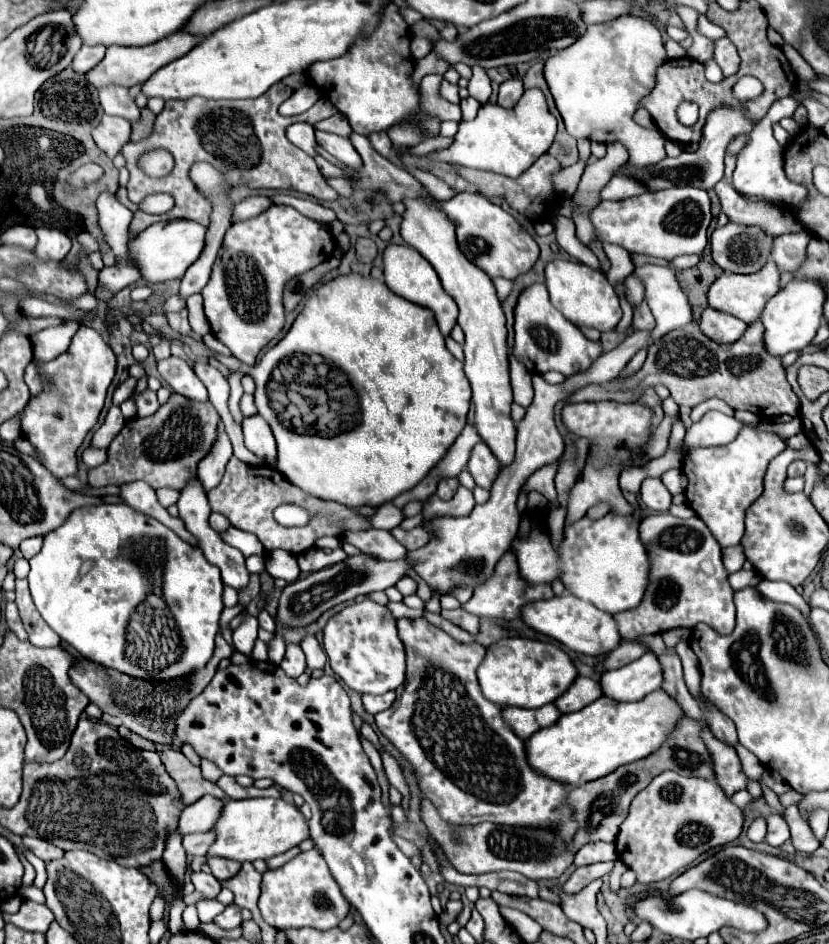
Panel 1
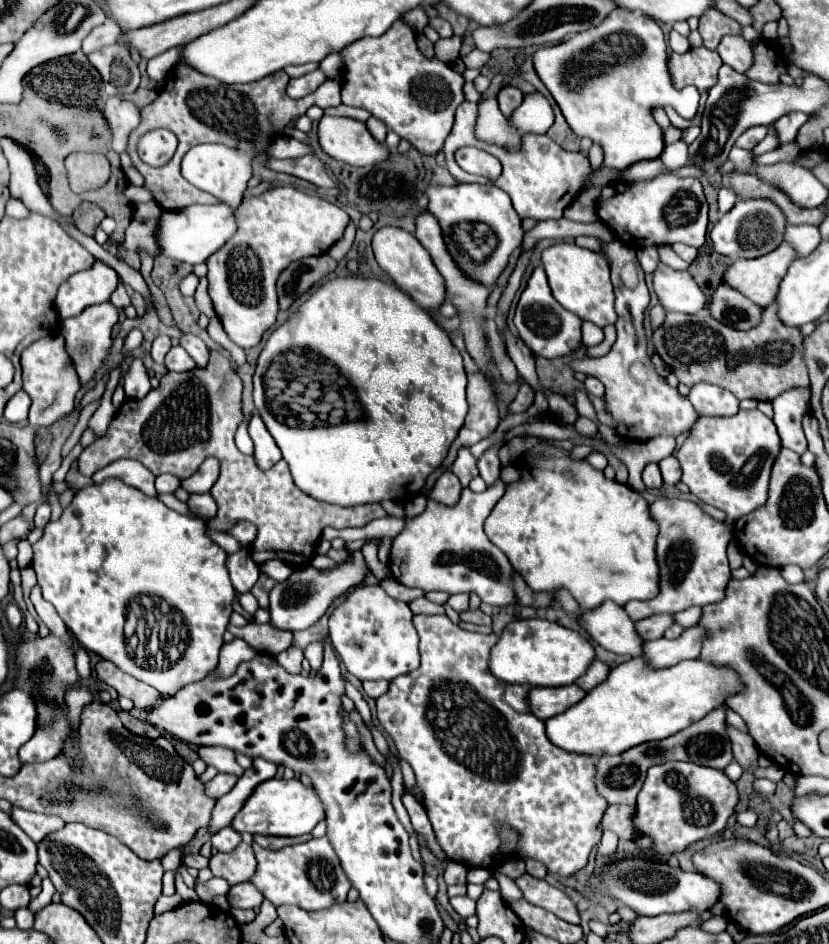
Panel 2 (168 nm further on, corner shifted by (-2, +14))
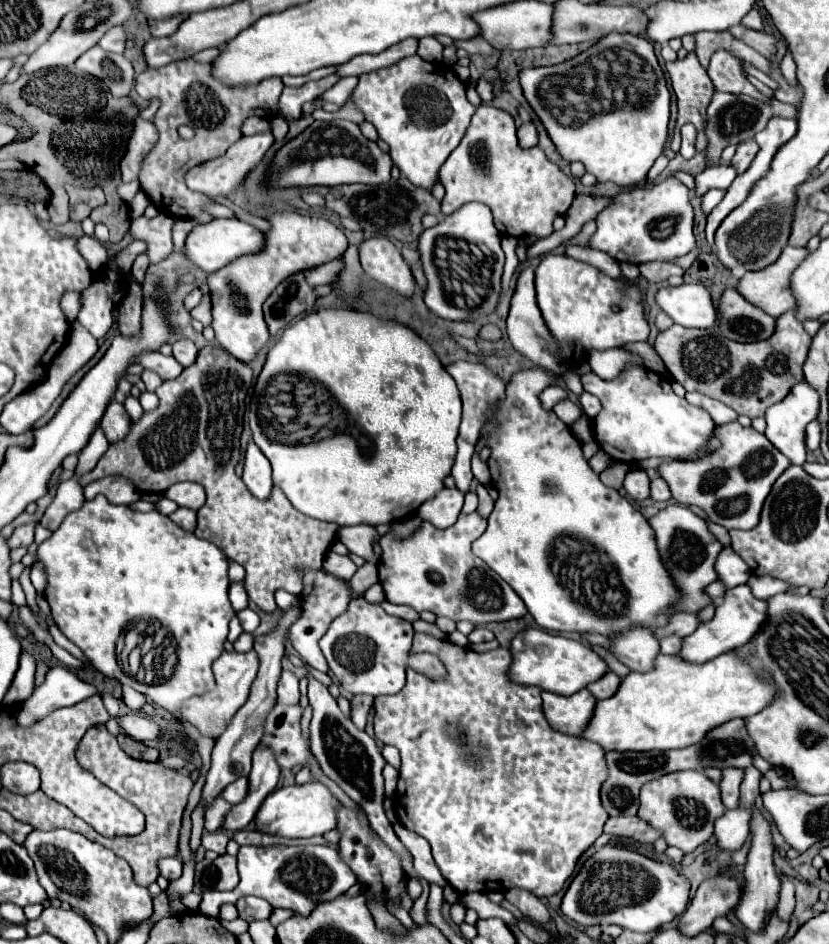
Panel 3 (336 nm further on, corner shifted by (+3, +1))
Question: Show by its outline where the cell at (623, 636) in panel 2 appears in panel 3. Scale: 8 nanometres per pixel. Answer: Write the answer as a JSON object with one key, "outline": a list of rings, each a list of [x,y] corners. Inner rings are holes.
{"outline":[[[634,628],[626,634],[618,634],[610,640],[614,654],[634,672],[646,672],[654,668],[654,658],[660,652],[660,642],[648,628]]]}

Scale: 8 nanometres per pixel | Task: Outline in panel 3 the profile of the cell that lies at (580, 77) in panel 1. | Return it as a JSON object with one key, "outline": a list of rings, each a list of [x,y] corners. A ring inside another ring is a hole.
{"outline":[[[608,34],[596,46],[578,54],[576,58],[546,66],[546,68],[524,68],[518,74],[524,96],[536,116],[542,120],[556,152],[568,162],[582,162],[598,182],[614,182],[622,188],[634,188],[646,180],[648,170],[662,154],[668,140],[670,120],[670,91],[665,74],[654,56],[652,42],[634,34]],[[562,88],[576,90],[596,98],[562,98]]]}

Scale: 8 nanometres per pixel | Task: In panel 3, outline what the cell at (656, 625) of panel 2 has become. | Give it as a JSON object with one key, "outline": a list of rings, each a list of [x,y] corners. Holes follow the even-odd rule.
{"outline":[[[674,614],[674,616],[670,618],[670,622],[668,622],[666,628],[662,628],[662,630],[654,628],[652,632],[654,632],[658,638],[662,638],[662,636],[666,636],[666,634],[690,636],[698,626],[700,626],[698,614]]]}

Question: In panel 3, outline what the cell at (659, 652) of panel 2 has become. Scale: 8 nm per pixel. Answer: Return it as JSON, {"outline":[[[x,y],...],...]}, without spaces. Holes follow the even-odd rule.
{"outline":[[[746,584],[726,590],[722,602],[716,606],[716,614],[712,620],[702,622],[696,632],[684,638],[684,646],[680,656],[688,662],[708,662],[714,656],[726,654],[734,648],[744,646],[762,626],[766,620],[766,600],[758,600],[752,596],[750,588]]]}

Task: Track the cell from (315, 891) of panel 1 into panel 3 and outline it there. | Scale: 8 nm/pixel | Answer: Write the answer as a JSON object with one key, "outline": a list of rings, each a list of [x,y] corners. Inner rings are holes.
{"outline":[[[240,846],[240,884],[230,892],[204,892],[200,912],[218,918],[222,904],[236,904],[242,896],[260,896],[274,908],[288,908],[296,914],[310,914],[318,902],[334,900],[356,884],[354,872],[338,858],[338,850],[328,846]]]}

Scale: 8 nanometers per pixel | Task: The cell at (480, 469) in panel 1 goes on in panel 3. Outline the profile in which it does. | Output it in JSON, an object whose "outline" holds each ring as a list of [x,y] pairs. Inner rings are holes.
{"outline":[[[480,484],[478,486],[478,498],[480,498],[480,504],[478,504],[478,514],[482,516],[482,518],[488,518],[490,516],[490,512],[492,512],[492,508],[494,508],[494,502],[492,502],[492,498],[488,496],[488,492],[486,492],[486,488]]]}

